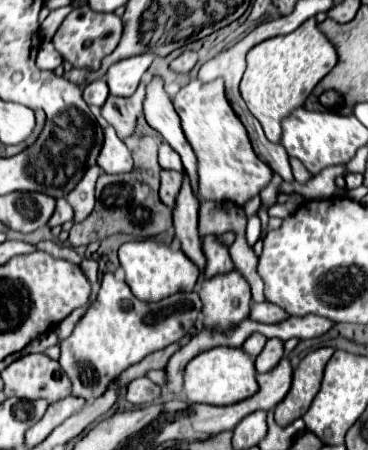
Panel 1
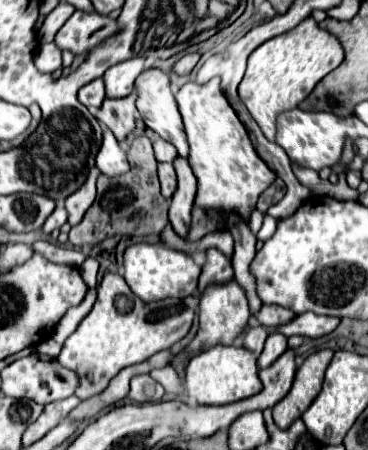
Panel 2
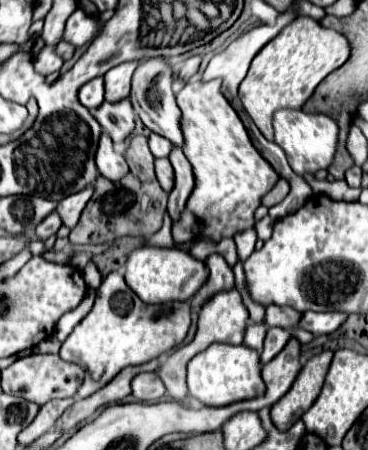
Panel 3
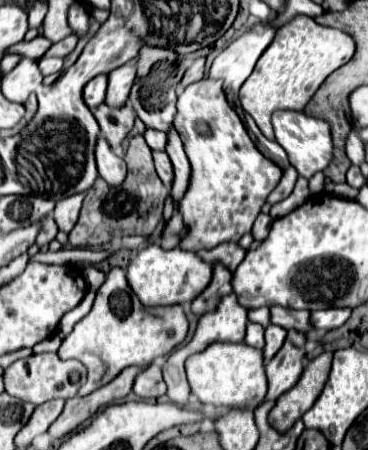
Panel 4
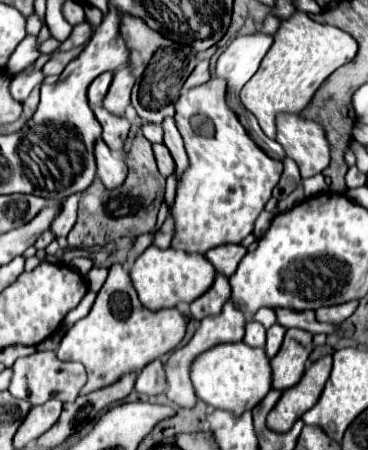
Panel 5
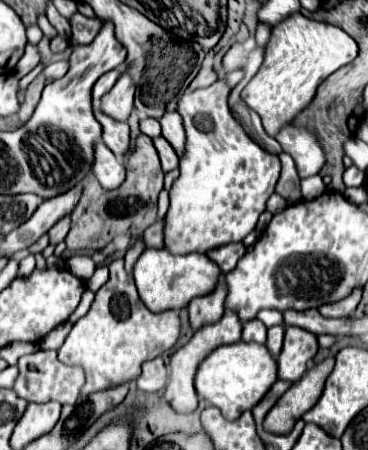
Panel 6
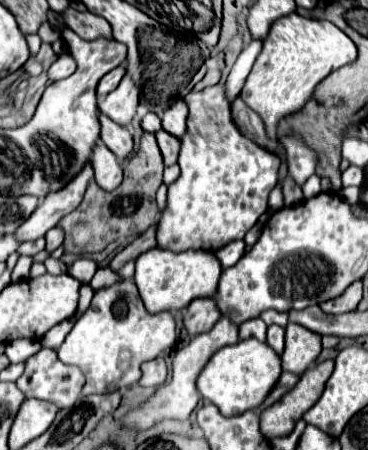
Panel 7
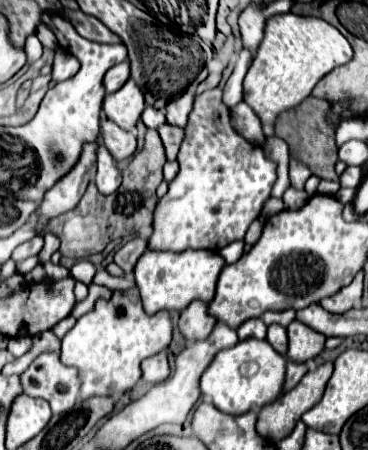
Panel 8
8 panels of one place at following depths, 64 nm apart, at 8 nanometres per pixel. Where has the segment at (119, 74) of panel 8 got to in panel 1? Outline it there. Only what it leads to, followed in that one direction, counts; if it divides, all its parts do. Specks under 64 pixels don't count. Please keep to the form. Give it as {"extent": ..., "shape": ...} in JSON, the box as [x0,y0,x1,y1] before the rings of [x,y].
{"extent":[82,80,108,106],"shape":[[[94,80],[82,90],[82,98],[86,100],[88,106],[102,106],[104,100],[108,98],[108,86],[104,80]]]}

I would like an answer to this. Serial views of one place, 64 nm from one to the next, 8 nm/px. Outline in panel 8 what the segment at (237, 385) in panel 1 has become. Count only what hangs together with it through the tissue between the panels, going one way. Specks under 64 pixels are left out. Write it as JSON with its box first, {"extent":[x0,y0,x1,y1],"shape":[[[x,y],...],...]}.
{"extent":[200,338,286,414],"shape":[[[248,338],[216,354],[212,364],[202,374],[200,388],[202,388],[204,398],[208,398],[222,412],[244,414],[254,404],[256,408],[262,408],[270,404],[272,400],[276,400],[282,394],[284,378],[286,378],[286,358],[278,354],[268,344],[268,340]]]}

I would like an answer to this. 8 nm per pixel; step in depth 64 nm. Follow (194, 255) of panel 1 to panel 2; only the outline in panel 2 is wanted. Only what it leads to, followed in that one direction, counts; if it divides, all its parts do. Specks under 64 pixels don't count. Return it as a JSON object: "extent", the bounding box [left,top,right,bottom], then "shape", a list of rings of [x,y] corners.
{"extent":[170,156,196,236],"shape":[[[176,156],[174,158],[174,170],[178,176],[178,188],[170,198],[170,224],[176,230],[178,236],[184,236],[188,232],[190,212],[194,208],[194,196],[196,196],[196,176],[192,174],[192,168],[186,158]]]}

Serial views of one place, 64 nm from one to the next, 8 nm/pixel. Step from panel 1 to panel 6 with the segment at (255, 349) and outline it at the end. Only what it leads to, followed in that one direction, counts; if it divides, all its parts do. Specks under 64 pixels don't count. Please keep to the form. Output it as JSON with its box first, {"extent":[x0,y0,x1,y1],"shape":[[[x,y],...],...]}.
{"extent":[242,320,266,344],"shape":[[[250,320],[242,326],[242,340],[244,342],[260,342],[264,344],[266,342],[266,326],[260,322],[260,320]]]}

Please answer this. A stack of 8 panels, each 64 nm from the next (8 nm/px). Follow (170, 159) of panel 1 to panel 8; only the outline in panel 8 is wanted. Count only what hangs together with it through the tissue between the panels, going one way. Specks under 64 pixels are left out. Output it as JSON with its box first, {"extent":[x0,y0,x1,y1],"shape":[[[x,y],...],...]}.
{"extent":[142,106,166,128],"shape":[[[148,106],[144,112],[142,112],[142,120],[148,128],[158,128],[160,124],[166,122],[166,114],[162,110],[156,110],[152,106]]]}

